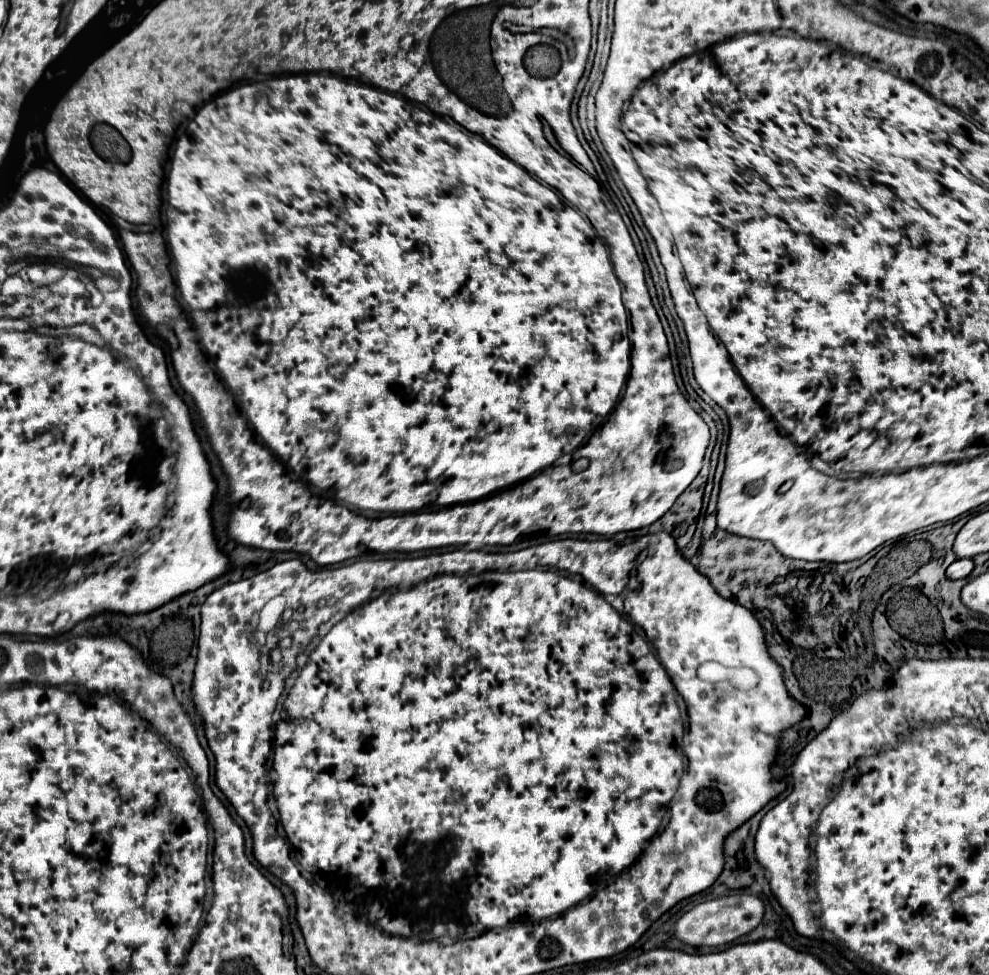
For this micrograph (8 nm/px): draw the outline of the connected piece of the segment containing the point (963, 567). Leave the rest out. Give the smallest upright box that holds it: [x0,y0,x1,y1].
[947,559,973,579]

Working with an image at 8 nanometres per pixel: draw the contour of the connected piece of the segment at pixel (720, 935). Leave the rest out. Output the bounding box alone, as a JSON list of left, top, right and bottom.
[673,895,765,947]

